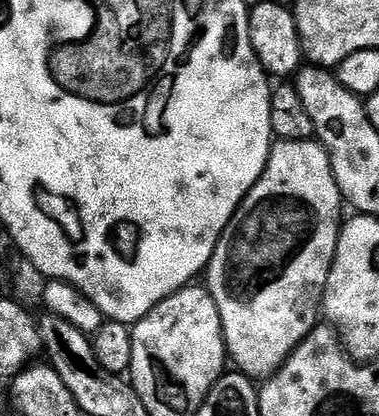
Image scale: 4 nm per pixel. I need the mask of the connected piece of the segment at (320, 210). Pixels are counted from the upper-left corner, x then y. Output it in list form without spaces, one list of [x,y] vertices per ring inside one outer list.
[[[280,140],[273,145],[262,176],[254,184],[252,191],[242,200],[242,204],[236,210],[236,215],[232,217],[230,224],[222,232],[222,236],[216,245],[216,250],[212,254],[212,259],[208,262],[208,269],[206,271],[206,279],[208,278],[206,289],[211,294],[214,304],[218,304],[218,316],[222,320],[222,328],[224,329],[226,354],[231,361],[232,358],[236,361],[235,369],[239,373],[247,374],[253,380],[267,380],[271,378],[279,370],[280,365],[295,352],[298,344],[302,344],[302,340],[306,340],[306,336],[317,326],[318,319],[322,314],[324,285],[330,276],[330,268],[334,264],[334,256],[338,248],[338,236],[340,235],[342,225],[340,206],[342,207],[342,199],[338,184],[334,180],[330,156],[328,151],[319,142],[315,140],[307,142],[286,142]]]

